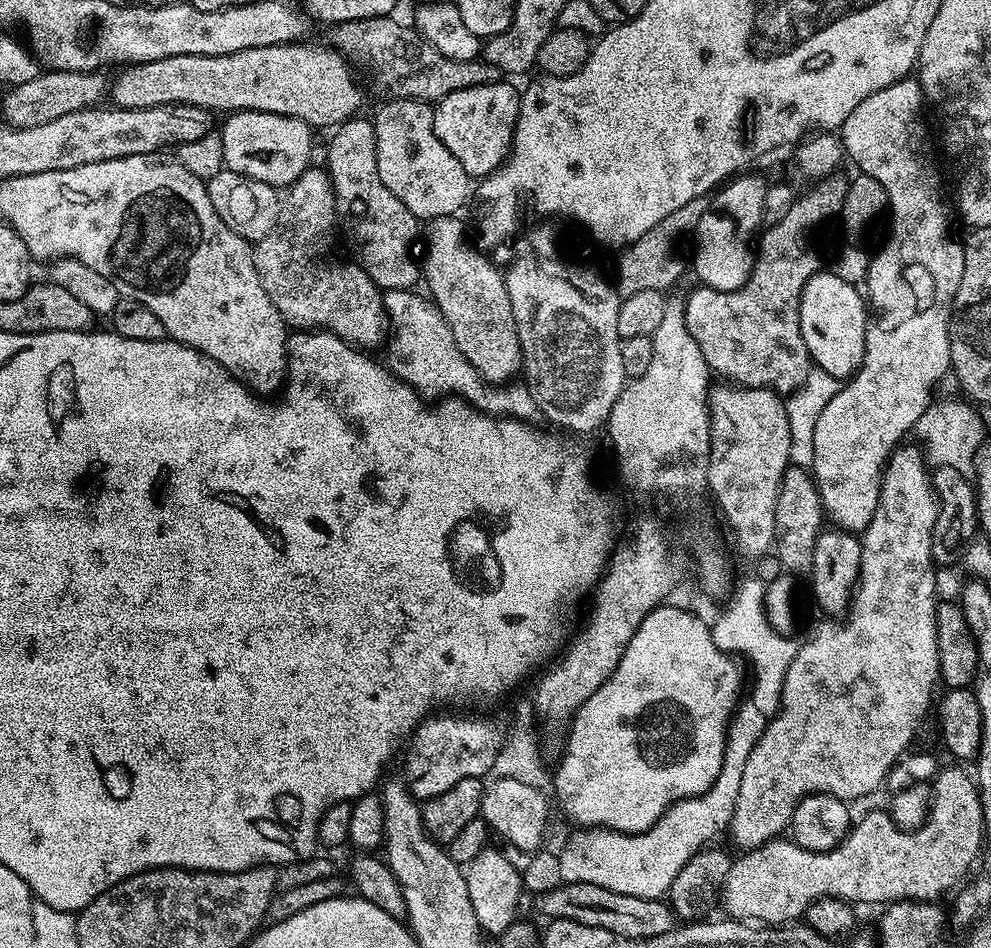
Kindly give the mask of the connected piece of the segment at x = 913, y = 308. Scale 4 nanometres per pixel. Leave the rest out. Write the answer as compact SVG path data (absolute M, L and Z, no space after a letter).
M905 78L858 102L850 118L846 118L838 130L845 157L853 160L863 175L882 182L890 216L892 212L888 241L877 256L871 257L868 266L866 296L870 301L870 319L864 339L864 364L834 398L826 402L826 410L818 414L818 423L814 425L814 458L810 472L816 481L816 492L820 495L825 517L840 531L853 534L863 533L870 526L874 510L878 510L880 481L889 456L905 439L903 436L919 425L922 414L934 402L932 391L936 383L944 375L947 377L952 367L948 323L952 320L952 303L962 282L964 245L959 239L955 240L948 229L944 188L924 145L924 120L920 117L923 108L926 108L926 101L919 79Z

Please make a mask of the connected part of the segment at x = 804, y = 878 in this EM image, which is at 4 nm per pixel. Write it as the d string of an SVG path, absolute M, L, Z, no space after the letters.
M777 838L762 846L745 851L744 856L735 861L724 884L722 893L722 908L725 908L731 919L741 922L759 922L764 926L788 926L805 915L816 900L821 900L820 892L831 894L832 888L840 884L836 876L828 876L828 856L815 853L814 850L803 849L791 838Z

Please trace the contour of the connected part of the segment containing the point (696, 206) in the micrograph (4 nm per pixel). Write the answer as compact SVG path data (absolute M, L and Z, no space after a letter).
M702 196L686 202L686 206L674 210L674 214L666 214L666 218L658 222L658 226L650 226L650 230L646 230L642 238L638 238L621 251L624 253L616 264L616 280L614 279L614 287L621 297L638 294L638 290L658 290L659 292L668 290L672 284L672 272L664 267L672 256L672 247L687 228L688 231L696 229L708 205L709 201Z

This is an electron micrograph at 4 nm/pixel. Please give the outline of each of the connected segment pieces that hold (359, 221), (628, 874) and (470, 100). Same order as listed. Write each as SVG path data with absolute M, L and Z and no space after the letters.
M353 118L344 121L331 133L332 141L328 144L328 164L326 163L326 171L332 180L332 189L336 195L336 210L339 219L348 227L348 236L352 239L352 244L356 247L355 263L360 265L362 270L366 270L366 274L370 274L370 278L382 290L388 292L403 292L412 290L419 285L422 280L422 268L412 257L412 243L416 240L416 224L418 218L410 210L406 210L406 206L402 206L402 202L398 202L398 198L394 198L394 194L390 194L390 190L386 186L386 182L382 182L382 178L378 174L378 150L376 149L376 126L371 119L360 120L361 118Z
M744 702L732 713L732 722L728 725L728 737L726 738L726 750L722 758L722 770L718 778L714 778L714 786L697 796L691 796L685 800L679 800L677 804L671 804L645 832L615 832L612 828L590 828L576 830L576 833L564 844L564 849L559 849L560 865L562 866L562 878L564 883L593 883L595 886L605 887L617 894L626 894L631 897L658 900L668 895L668 888L678 878L678 870L690 862L690 858L701 848L707 848L719 832L729 831L732 815L734 814L734 802L738 802L738 789L742 787L742 773L746 771L746 762L754 746L758 746L758 738L768 728L769 717L759 712L758 706L750 702Z
M504 83L479 84L456 90L454 94L446 94L446 98L435 101L432 108L434 134L438 134L438 142L442 142L442 146L462 162L462 170L466 170L470 178L489 176L512 151L512 135L520 116L520 92L514 85Z

